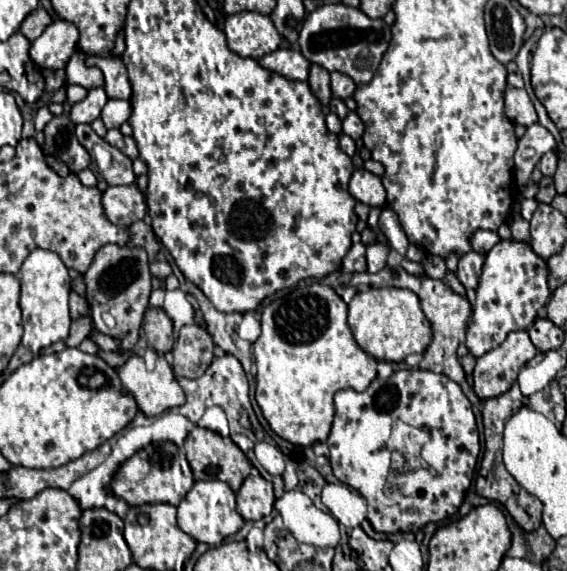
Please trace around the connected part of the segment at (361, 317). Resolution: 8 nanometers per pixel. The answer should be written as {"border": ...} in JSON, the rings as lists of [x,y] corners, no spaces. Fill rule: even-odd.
{"border":[[[370,287],[360,291],[348,303],[348,323],[356,343],[376,361],[400,363],[410,353],[420,353],[432,341],[430,323],[422,311],[420,299],[408,289]]]}

